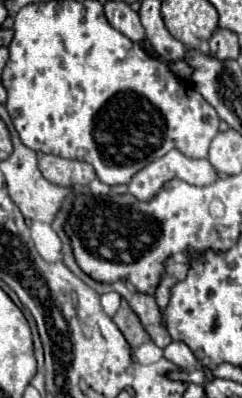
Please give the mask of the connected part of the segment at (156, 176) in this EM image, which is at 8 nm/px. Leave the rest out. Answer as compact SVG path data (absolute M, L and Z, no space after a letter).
M170 150L166 156L150 162L138 174L134 174L128 184L128 192L138 200L148 202L164 188L166 182L174 178L194 186L206 186L212 184L218 174L206 158L192 160L180 154L180 150Z

